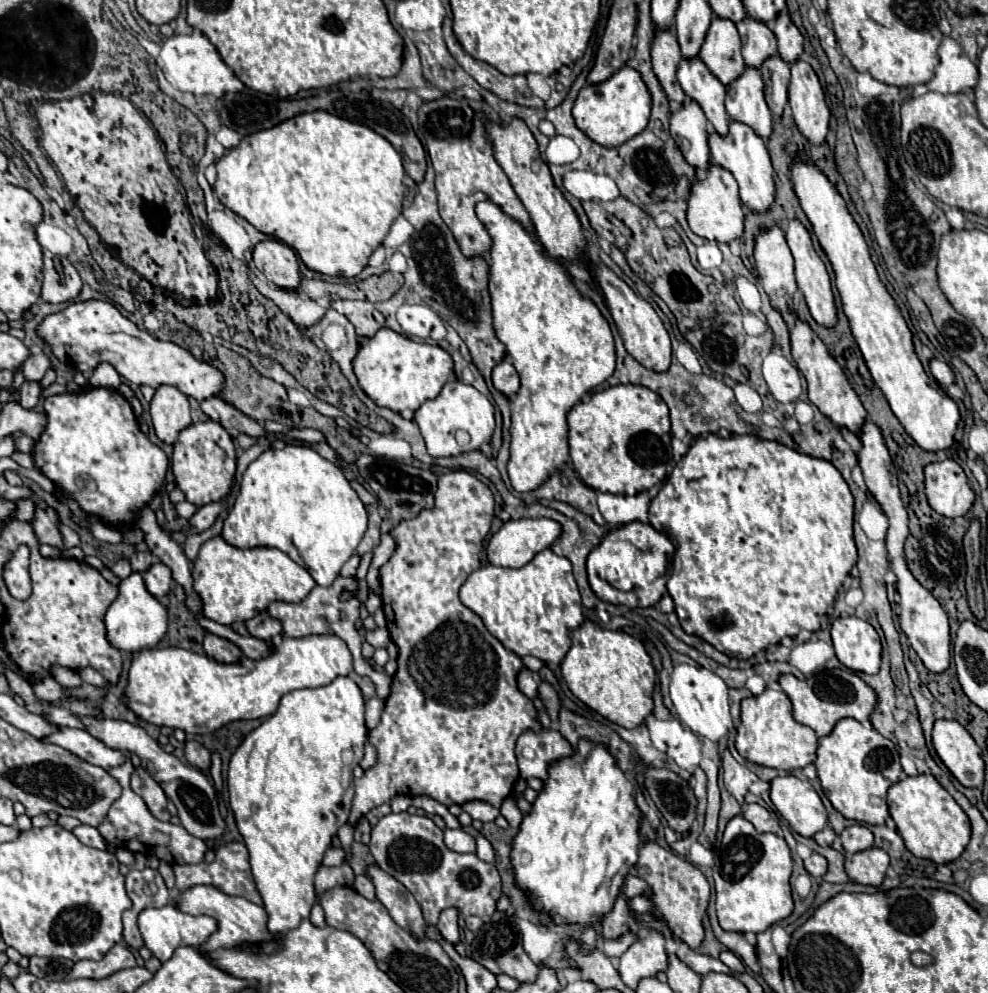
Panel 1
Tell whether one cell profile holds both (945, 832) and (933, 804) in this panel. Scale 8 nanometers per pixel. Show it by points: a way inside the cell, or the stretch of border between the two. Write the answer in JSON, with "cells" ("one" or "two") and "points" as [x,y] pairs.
{"cells":"one","points":[[936,819]]}

